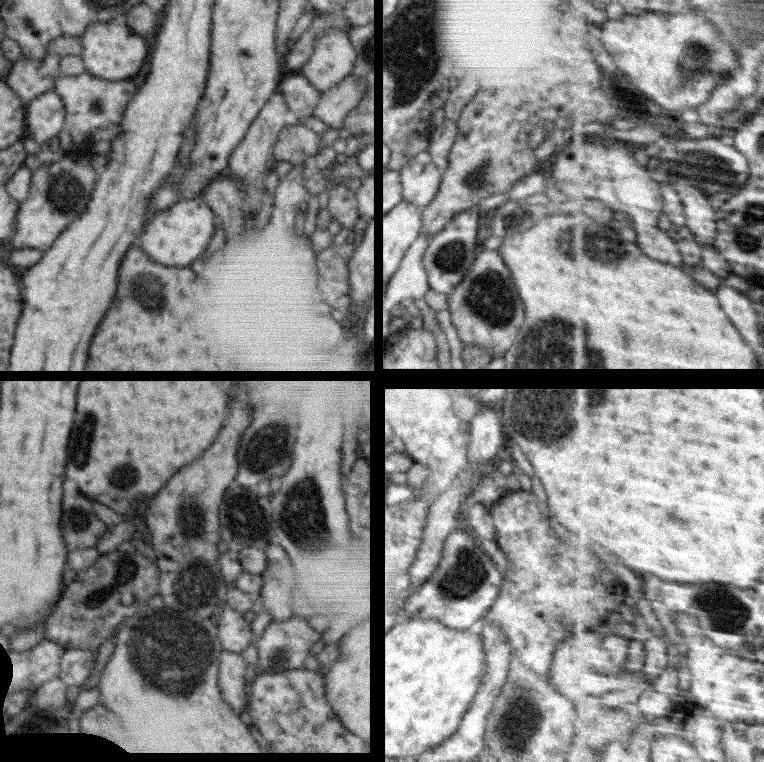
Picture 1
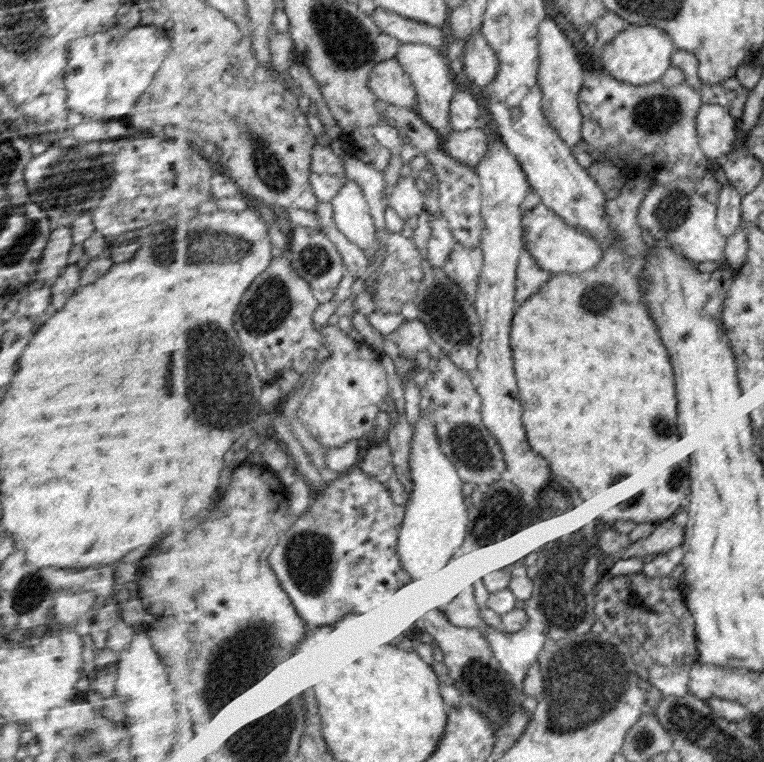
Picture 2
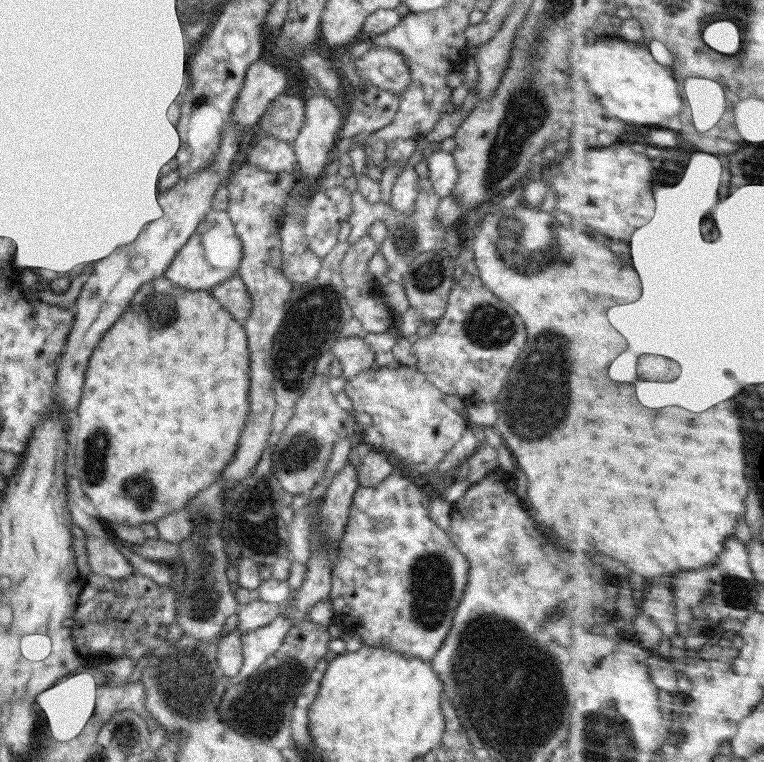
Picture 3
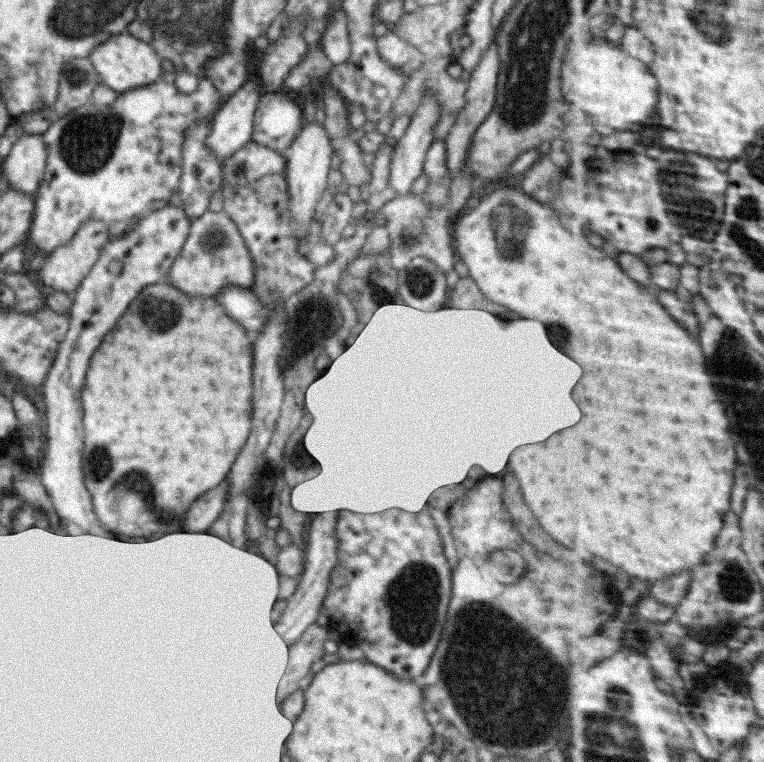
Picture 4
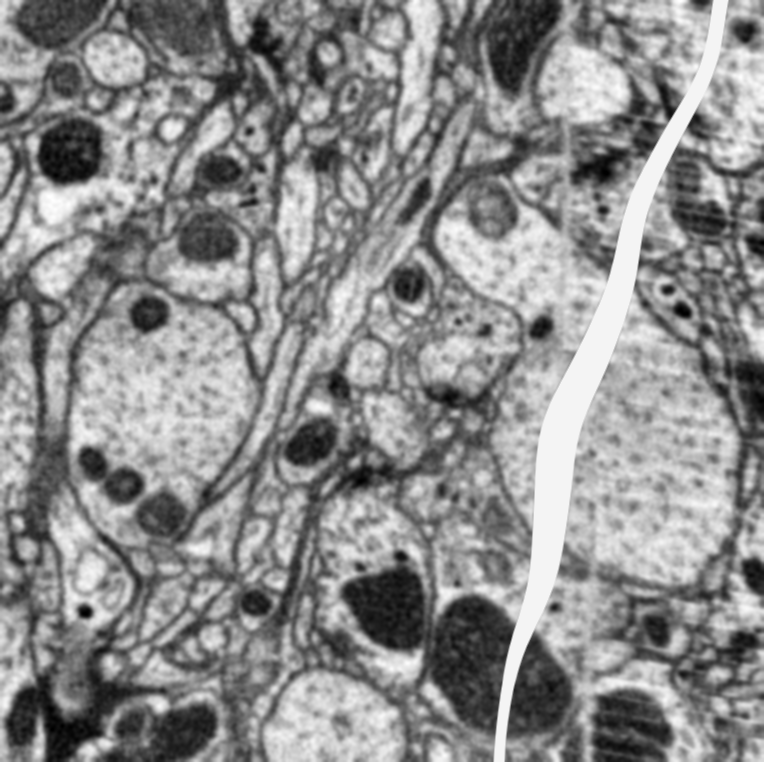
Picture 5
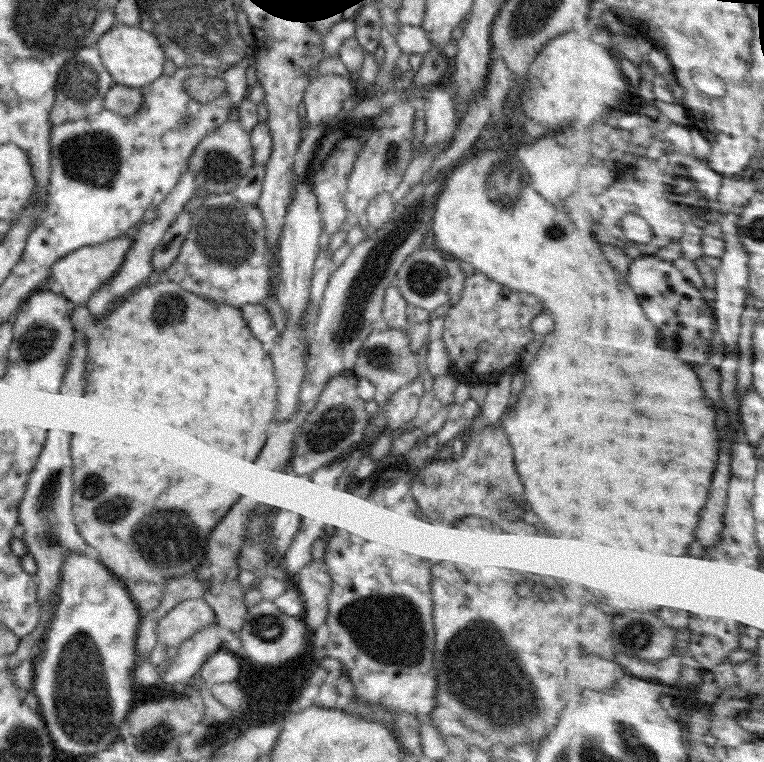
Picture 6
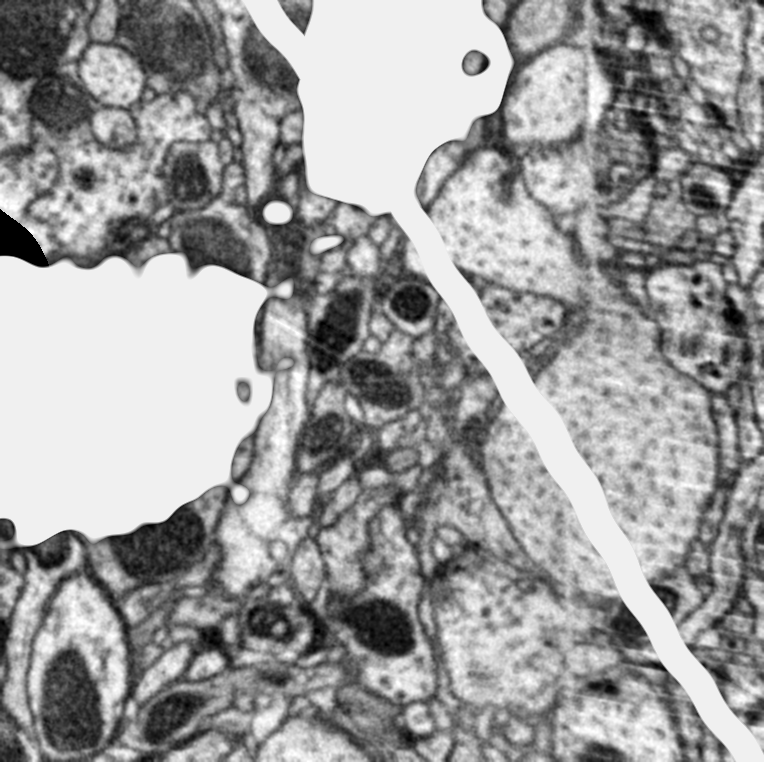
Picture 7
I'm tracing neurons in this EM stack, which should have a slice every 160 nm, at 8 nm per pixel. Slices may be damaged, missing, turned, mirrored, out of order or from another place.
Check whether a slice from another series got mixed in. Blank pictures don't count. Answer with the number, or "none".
none

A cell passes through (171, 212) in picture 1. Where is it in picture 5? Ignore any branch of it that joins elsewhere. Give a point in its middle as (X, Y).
(209, 260)

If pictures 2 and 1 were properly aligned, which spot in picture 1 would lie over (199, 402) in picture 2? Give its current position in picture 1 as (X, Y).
(560, 421)

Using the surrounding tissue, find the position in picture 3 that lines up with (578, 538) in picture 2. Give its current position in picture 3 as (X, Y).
(189, 531)

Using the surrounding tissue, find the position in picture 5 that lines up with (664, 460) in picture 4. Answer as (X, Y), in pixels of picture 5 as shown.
(685, 466)

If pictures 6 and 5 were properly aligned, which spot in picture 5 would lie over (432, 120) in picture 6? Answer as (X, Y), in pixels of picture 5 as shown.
(414, 135)

